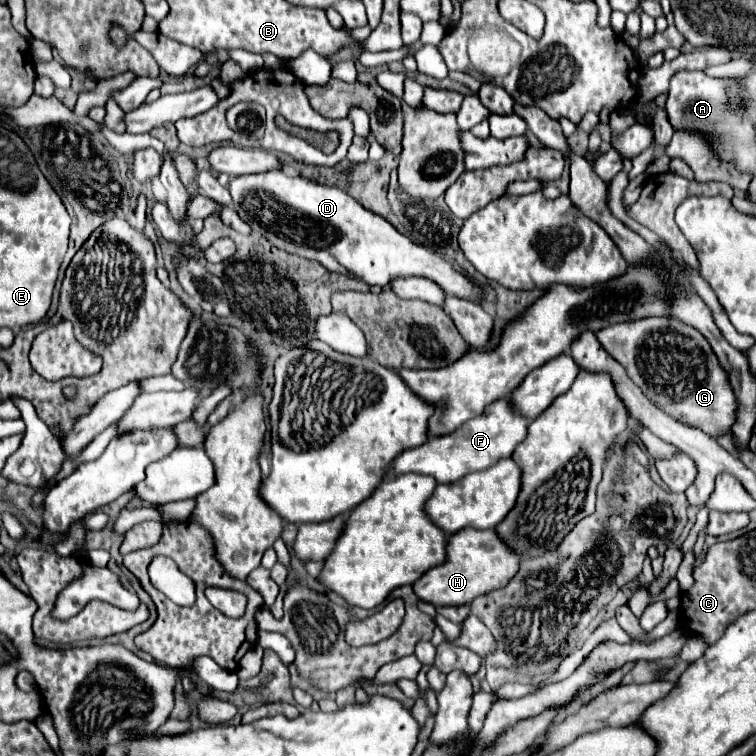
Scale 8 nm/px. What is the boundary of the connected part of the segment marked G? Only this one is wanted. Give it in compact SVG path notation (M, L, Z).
M642 318L634 322L622 322L608 328L602 328L596 332L602 348L620 364L624 364L628 378L666 414L670 414L676 420L682 420L684 424L692 424L692 428L700 428L712 438L720 438L724 434L730 434L730 428L736 420L736 398L732 392L732 386L728 384L728 374L718 364L716 354L708 346L706 338L692 326L674 320L674 318Z

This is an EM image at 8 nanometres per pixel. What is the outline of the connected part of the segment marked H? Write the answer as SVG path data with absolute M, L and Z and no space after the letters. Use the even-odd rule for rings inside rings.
M464 528L448 538L446 562L430 568L416 584L414 592L420 600L426 600L434 606L462 606L470 604L476 596L484 596L504 584L520 570L520 556L508 552L496 530L476 530Z

